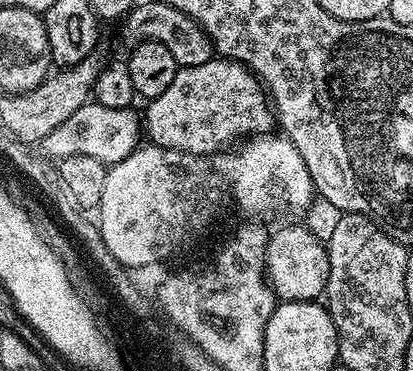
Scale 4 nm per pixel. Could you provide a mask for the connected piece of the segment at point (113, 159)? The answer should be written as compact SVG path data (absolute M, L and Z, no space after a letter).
M94 102L83 104L81 110L75 111L67 121L61 122L61 126L57 126L57 130L53 130L53 134L41 141L42 151L56 161L85 154L108 166L121 162L141 144L141 116L135 111L134 107L112 110L110 106Z

